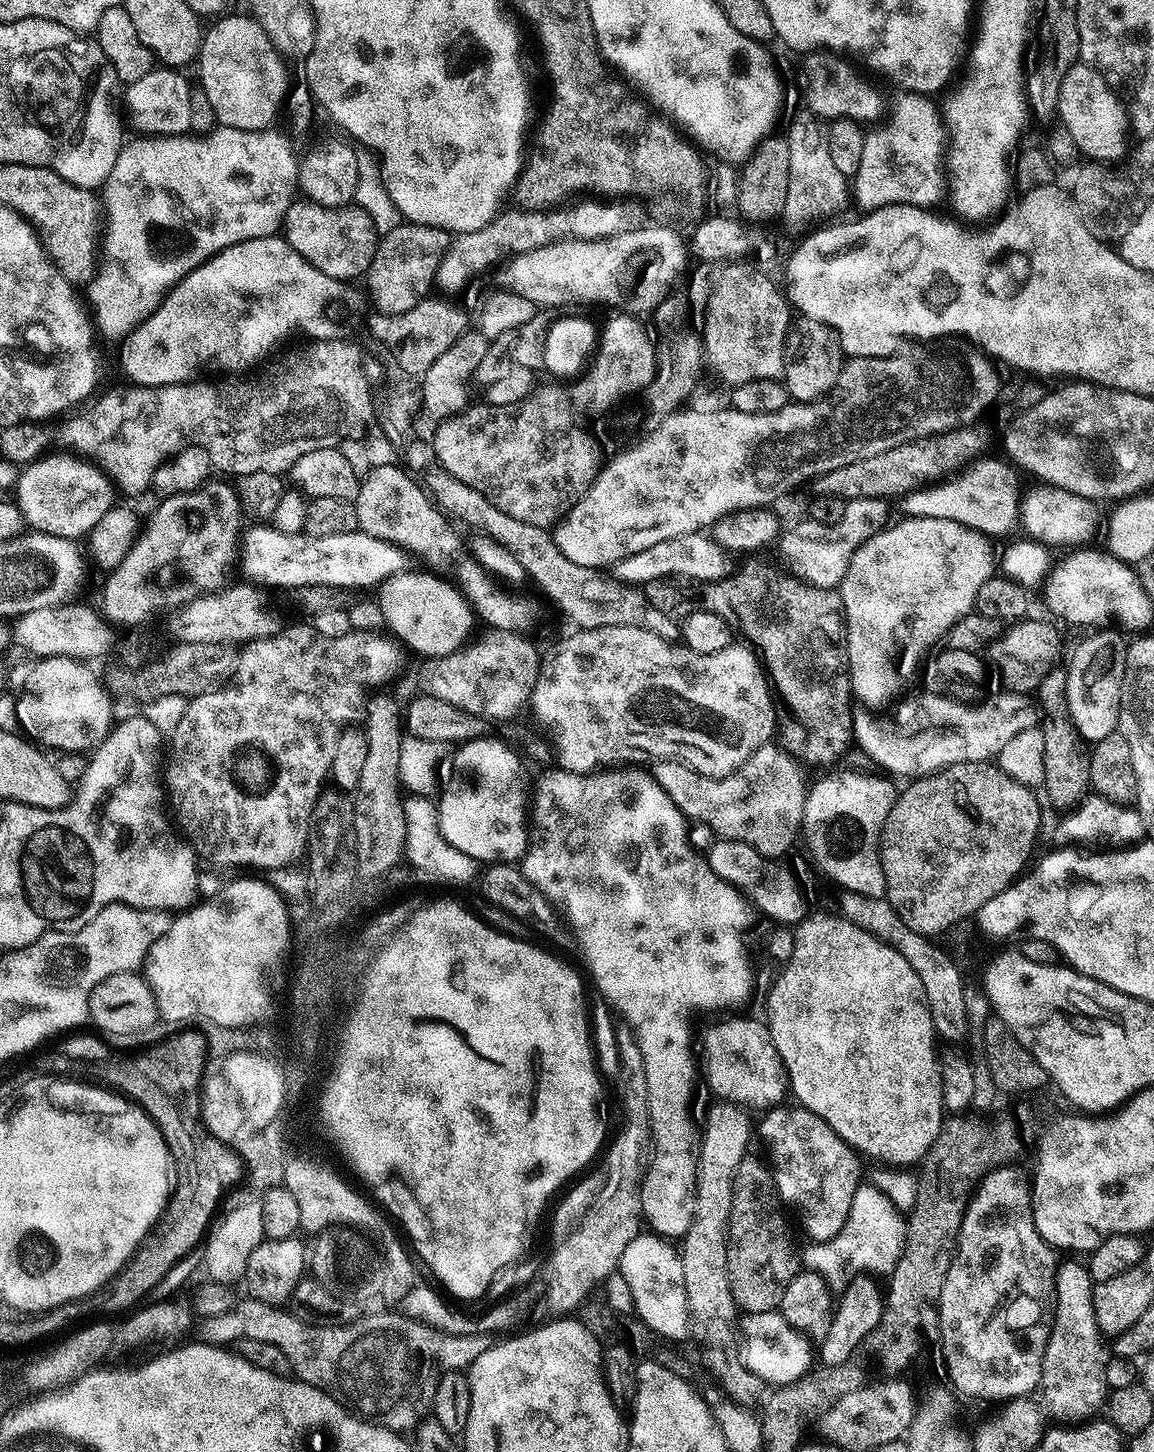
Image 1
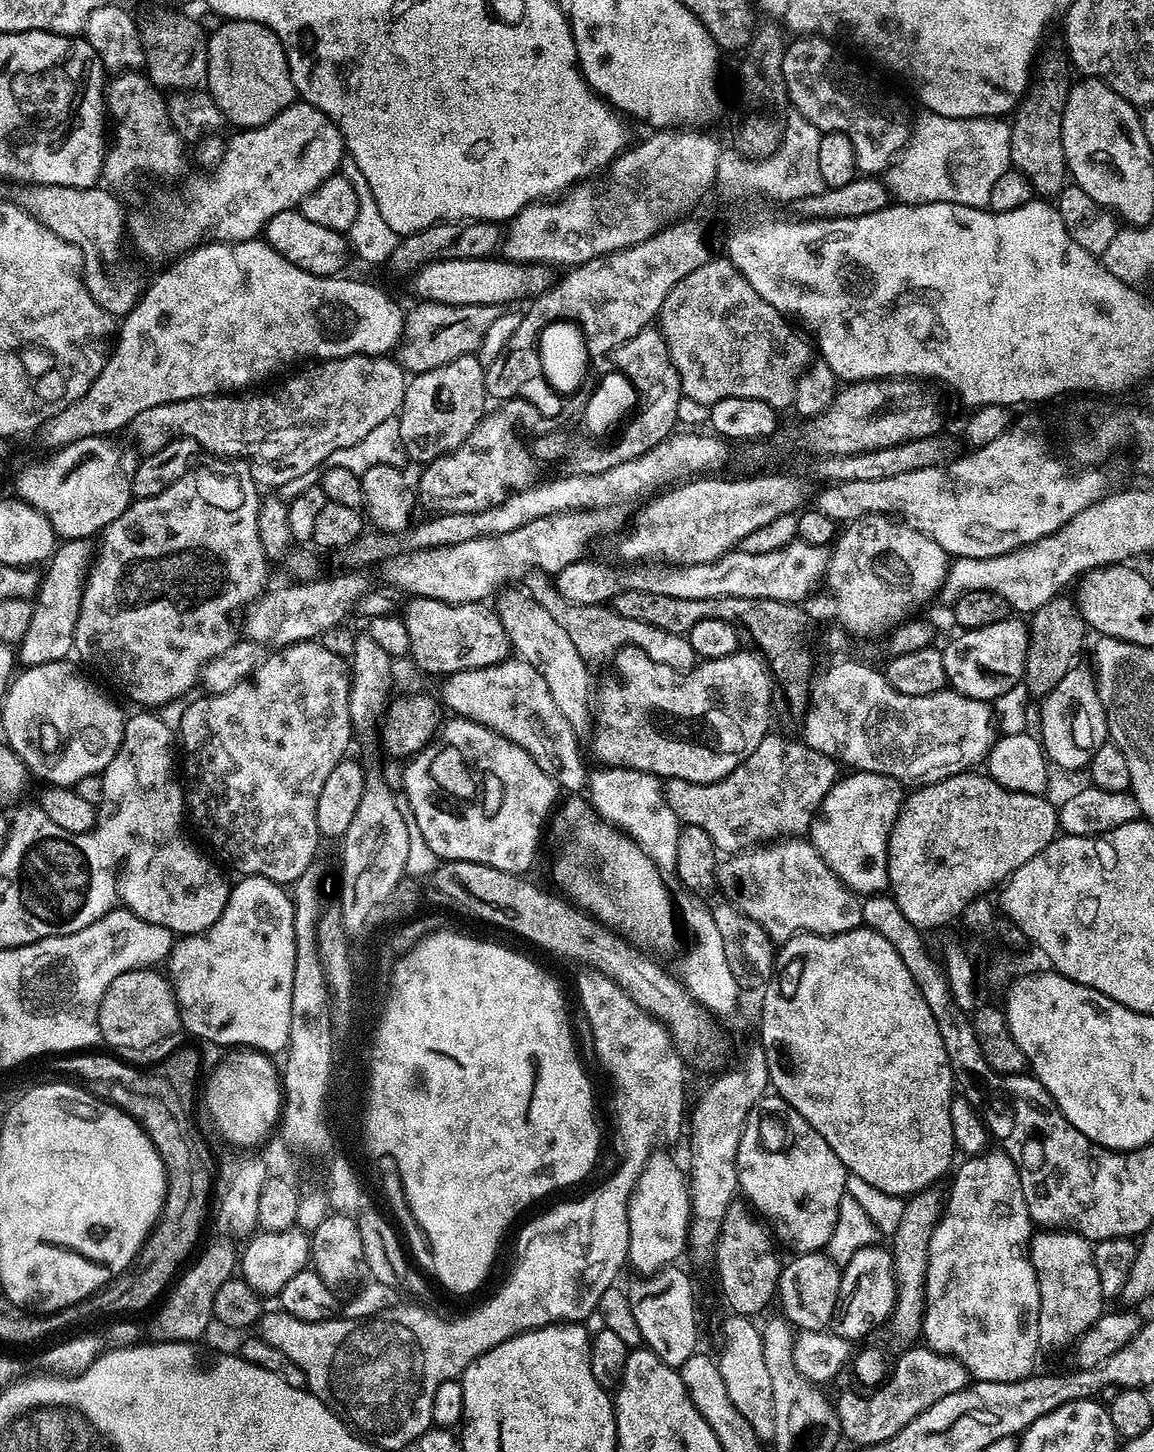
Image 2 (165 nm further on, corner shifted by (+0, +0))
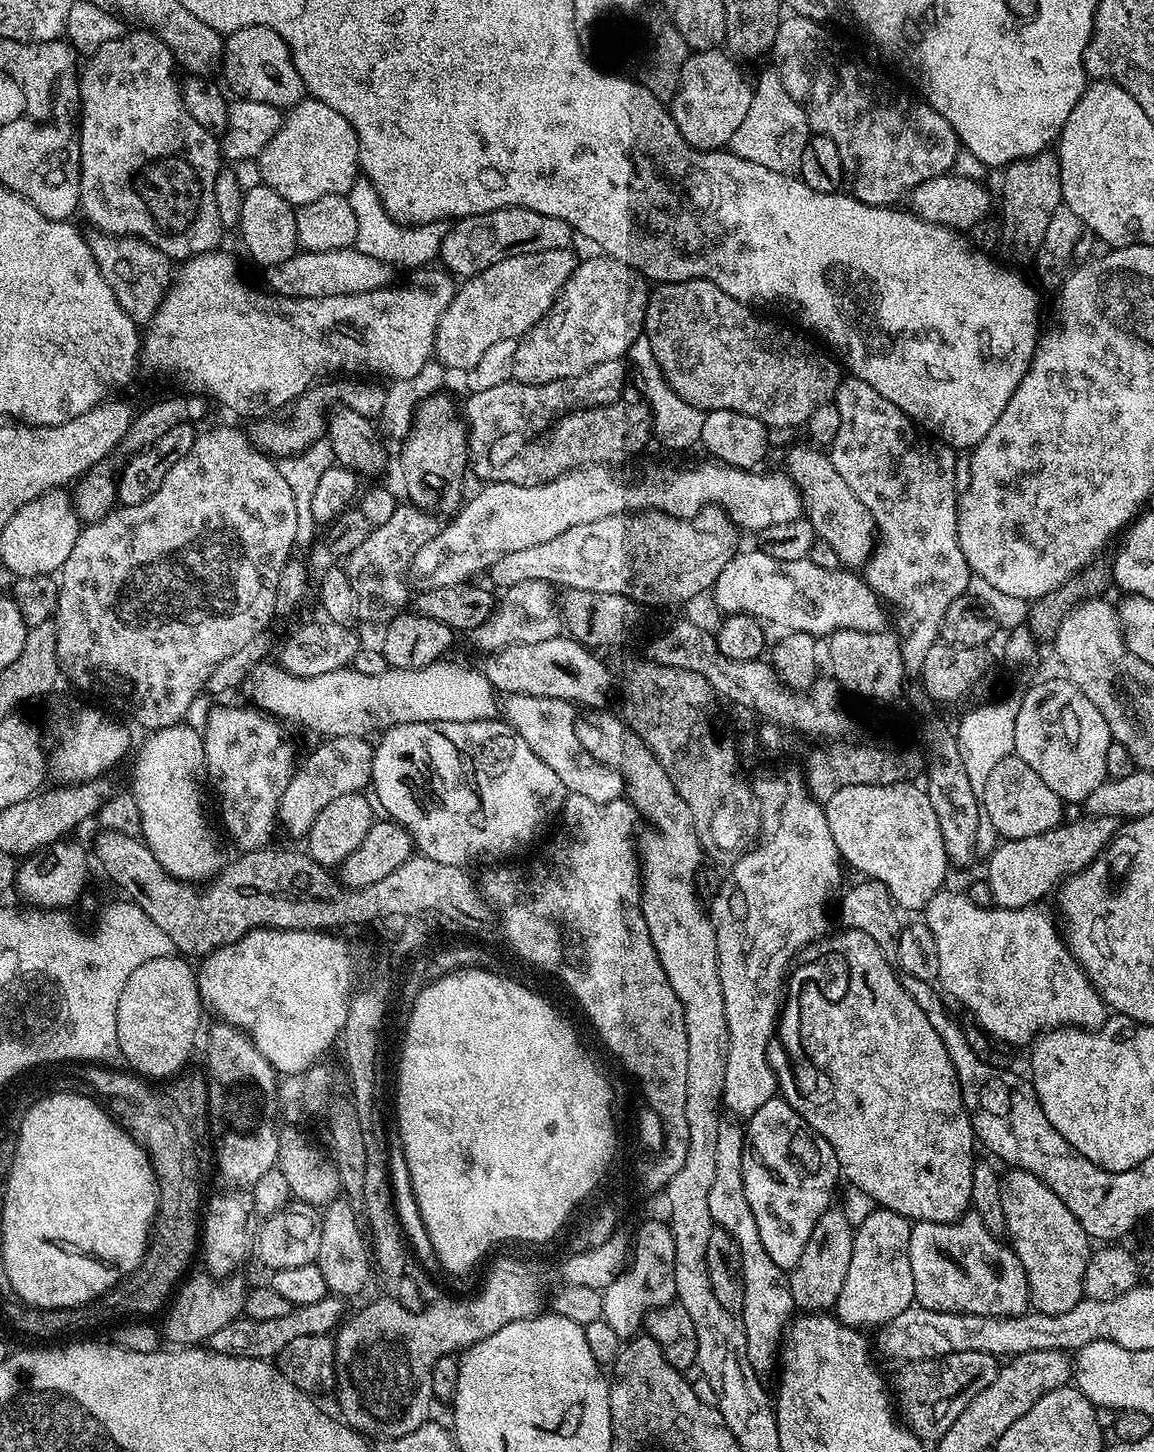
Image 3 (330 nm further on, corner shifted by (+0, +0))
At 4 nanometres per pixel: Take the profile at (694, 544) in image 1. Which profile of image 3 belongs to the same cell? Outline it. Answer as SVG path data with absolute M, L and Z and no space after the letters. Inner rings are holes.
M545 580L520 582L503 591L492 616L472 633L475 644L486 654L495 654L510 645L537 645L561 635L562 617L557 589Z

